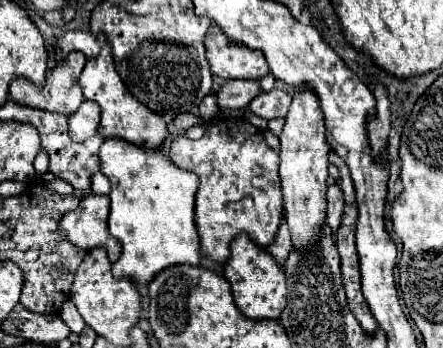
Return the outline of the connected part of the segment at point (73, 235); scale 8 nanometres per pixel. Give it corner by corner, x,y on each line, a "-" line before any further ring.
86,195
80,205
74,211
68,211
60,219
60,227
66,233
66,237
82,247
84,251
90,251
94,247
104,247
108,251
110,261
118,259
122,253
122,247
118,239
114,239
108,231
108,211
110,211
110,197
108,195

